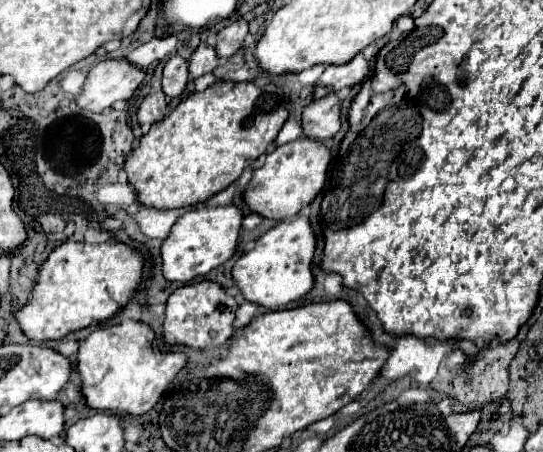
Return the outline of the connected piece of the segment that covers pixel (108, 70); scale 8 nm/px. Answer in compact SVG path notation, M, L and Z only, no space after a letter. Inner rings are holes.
M124 59L100 61L98 65L90 67L86 83L74 101L86 111L100 113L114 101L130 99L144 77L146 73L142 69L130 65Z

